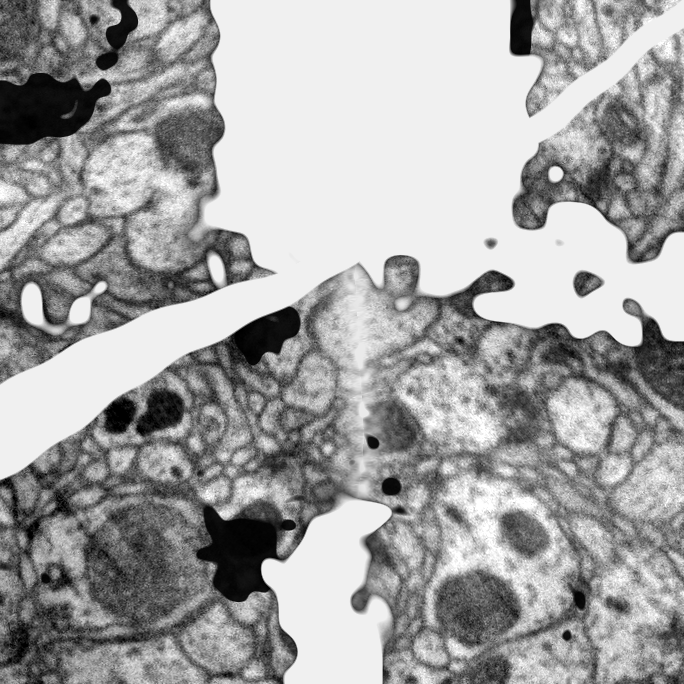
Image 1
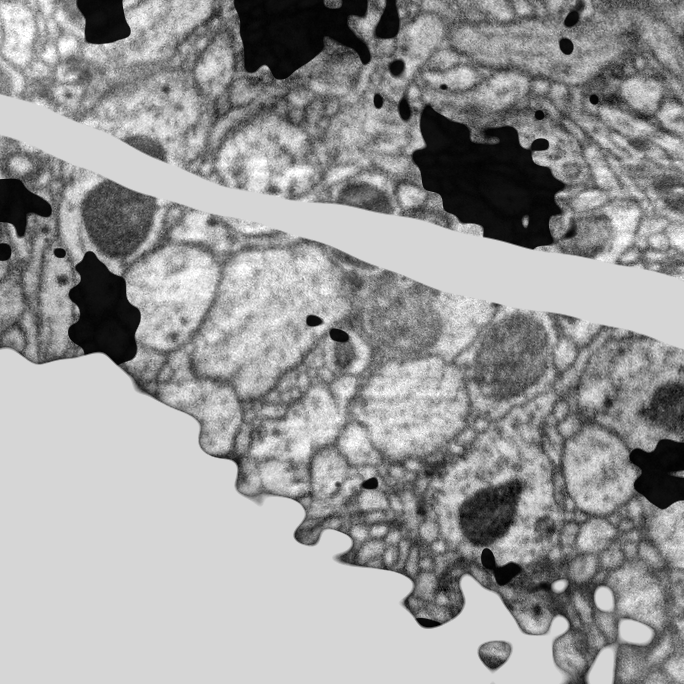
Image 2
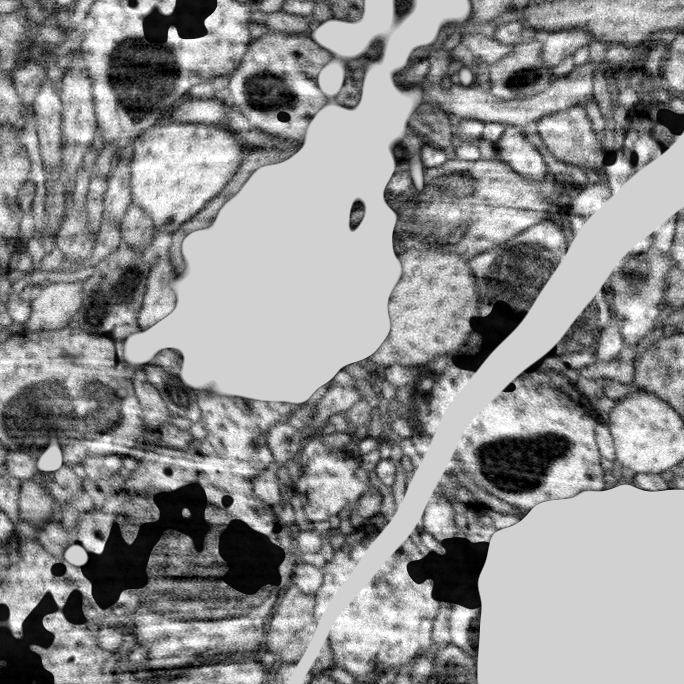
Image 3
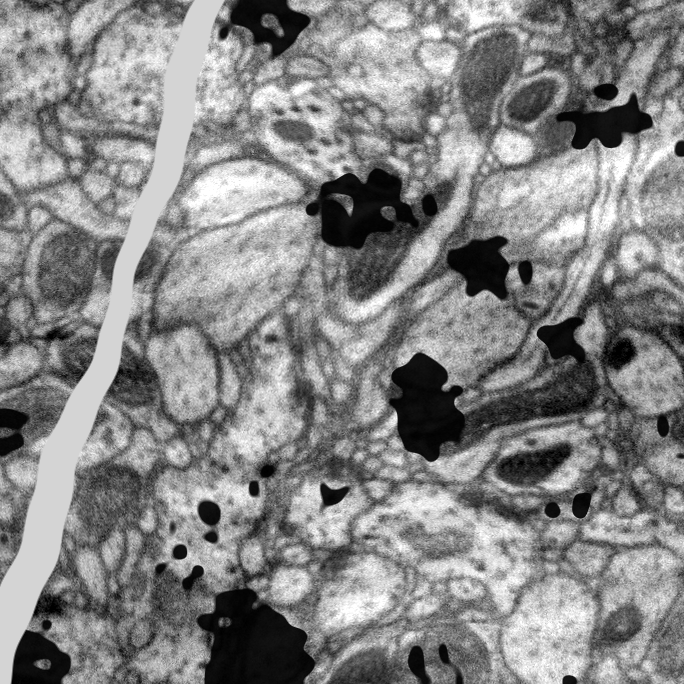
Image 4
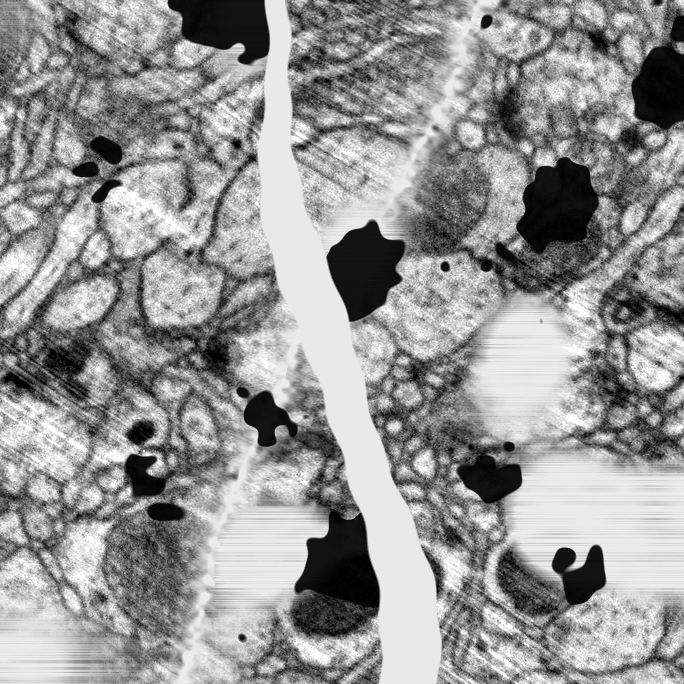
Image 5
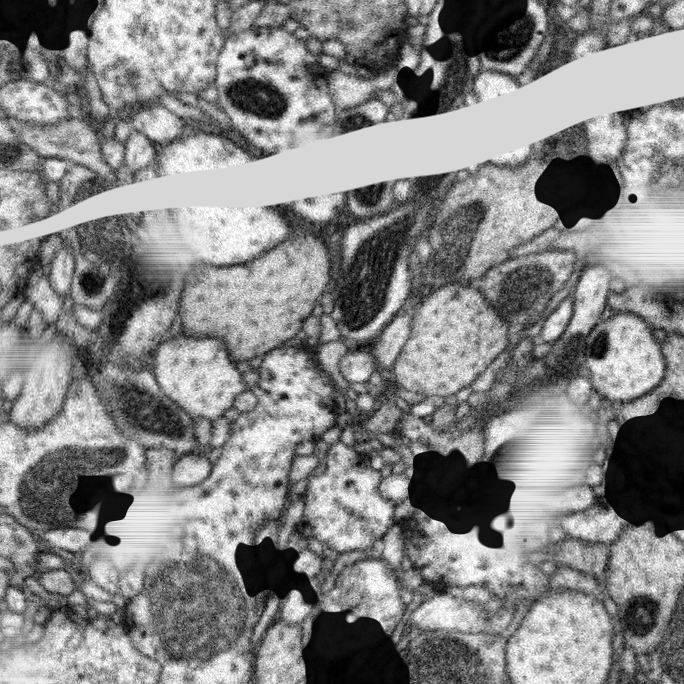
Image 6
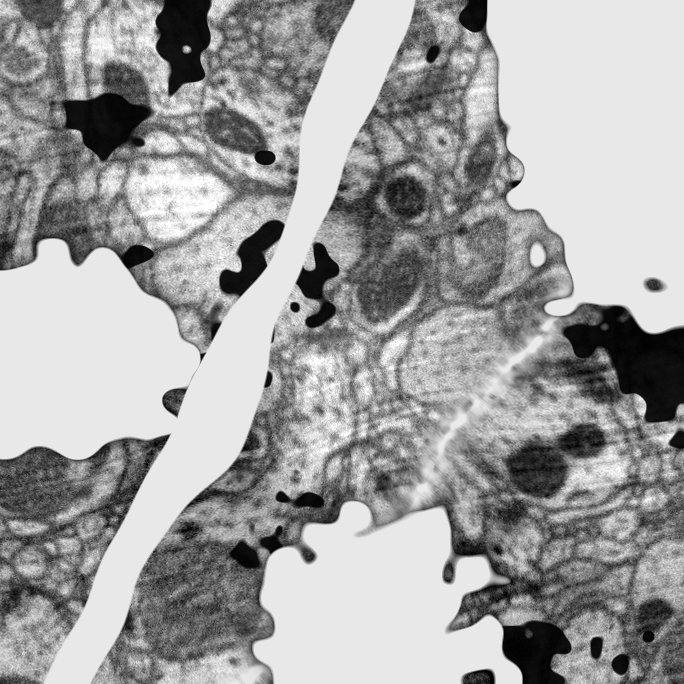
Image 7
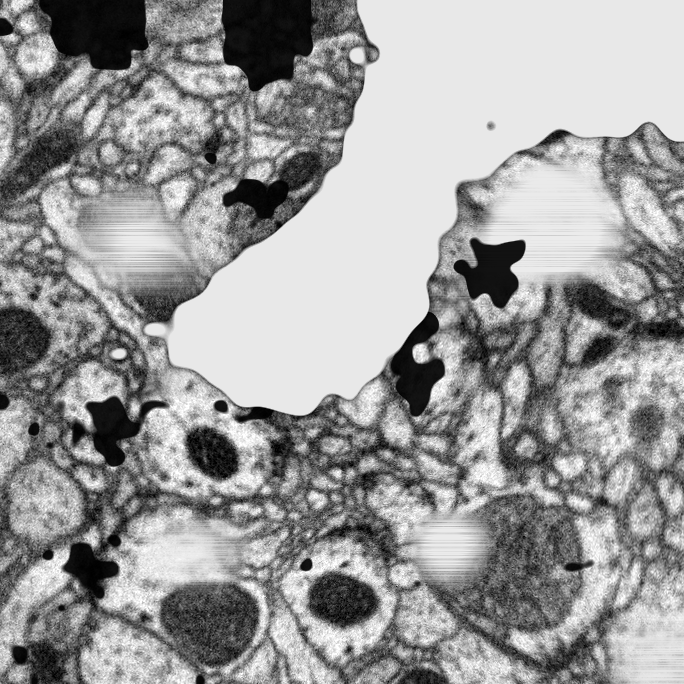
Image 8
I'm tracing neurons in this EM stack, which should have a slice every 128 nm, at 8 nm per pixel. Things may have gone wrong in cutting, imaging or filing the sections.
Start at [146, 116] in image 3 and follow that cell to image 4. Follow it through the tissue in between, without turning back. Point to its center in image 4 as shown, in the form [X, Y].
[152, 68]

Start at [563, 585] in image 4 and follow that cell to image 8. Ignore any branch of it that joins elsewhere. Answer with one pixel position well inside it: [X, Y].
[134, 676]

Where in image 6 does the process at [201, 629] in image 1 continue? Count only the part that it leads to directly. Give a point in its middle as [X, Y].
[278, 669]

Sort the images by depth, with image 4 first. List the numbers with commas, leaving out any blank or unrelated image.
4, 6, 7, 3, 2, 8, 5, 1

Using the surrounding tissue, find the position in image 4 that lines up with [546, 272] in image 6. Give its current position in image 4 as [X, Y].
[555, 282]

